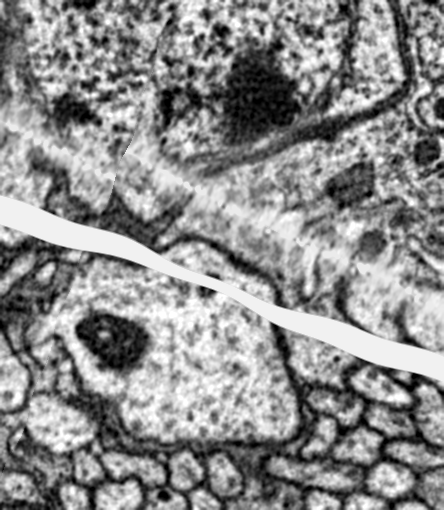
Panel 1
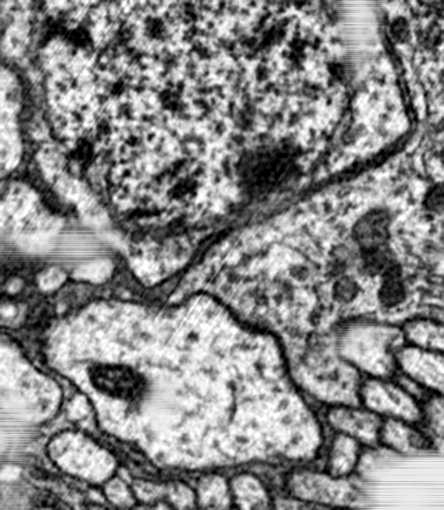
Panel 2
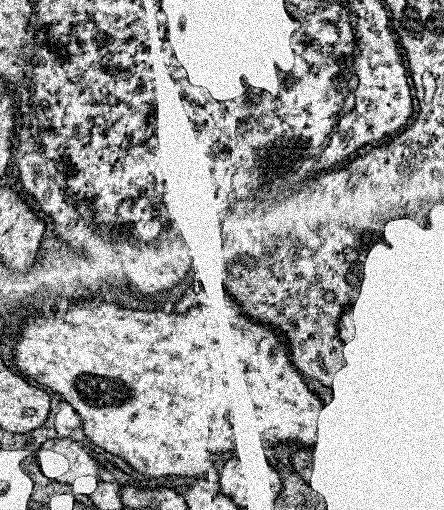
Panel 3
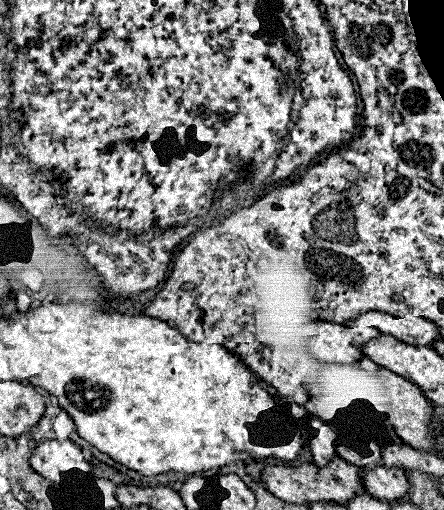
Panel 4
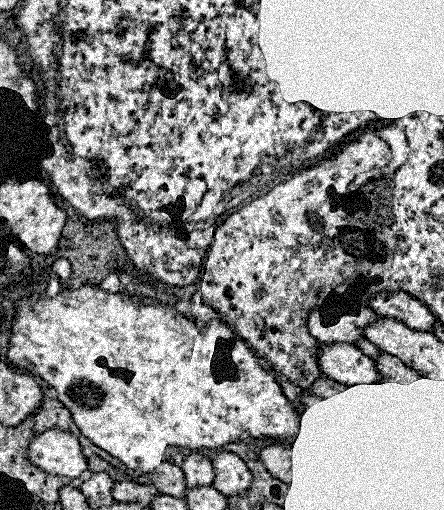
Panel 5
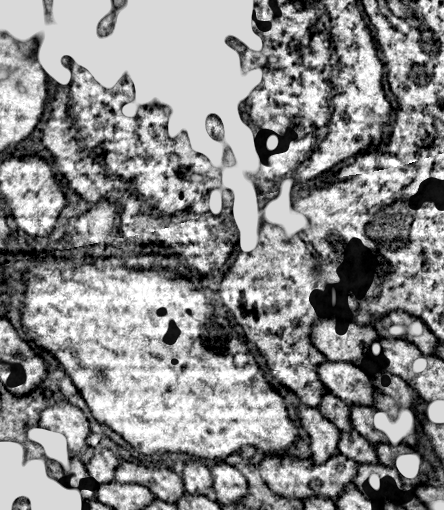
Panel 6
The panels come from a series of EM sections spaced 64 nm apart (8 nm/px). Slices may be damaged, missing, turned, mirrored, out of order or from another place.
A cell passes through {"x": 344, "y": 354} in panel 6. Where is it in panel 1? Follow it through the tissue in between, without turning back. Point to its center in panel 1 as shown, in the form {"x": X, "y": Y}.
{"x": 376, "y": 303}

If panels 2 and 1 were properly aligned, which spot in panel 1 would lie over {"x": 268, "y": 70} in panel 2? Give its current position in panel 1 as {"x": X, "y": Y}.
{"x": 270, "y": 2}

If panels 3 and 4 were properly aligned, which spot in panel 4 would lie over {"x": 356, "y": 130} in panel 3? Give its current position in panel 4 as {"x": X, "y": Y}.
{"x": 309, "y": 147}

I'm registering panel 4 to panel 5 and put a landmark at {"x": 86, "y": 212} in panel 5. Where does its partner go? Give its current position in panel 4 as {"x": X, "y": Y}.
{"x": 51, "y": 218}

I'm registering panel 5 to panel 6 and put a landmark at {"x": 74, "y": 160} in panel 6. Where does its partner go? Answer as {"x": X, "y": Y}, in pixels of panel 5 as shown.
{"x": 74, "y": 172}

